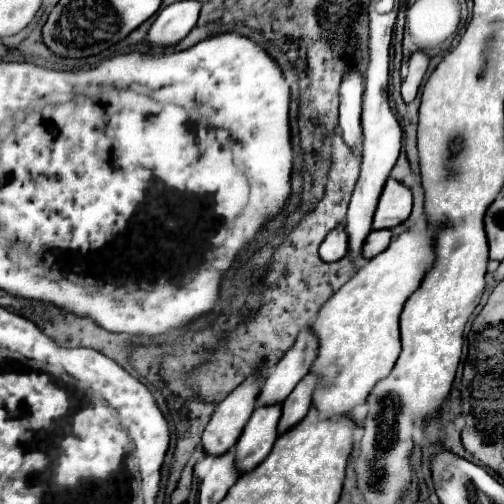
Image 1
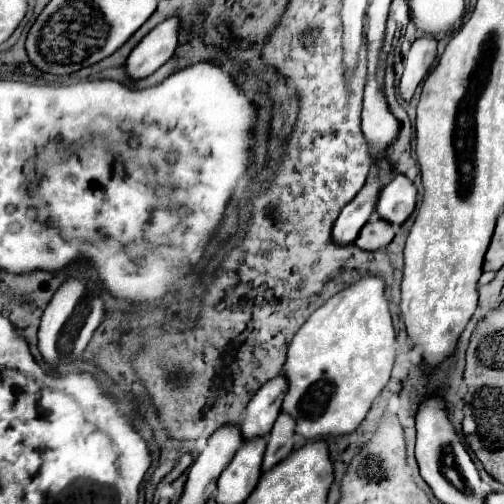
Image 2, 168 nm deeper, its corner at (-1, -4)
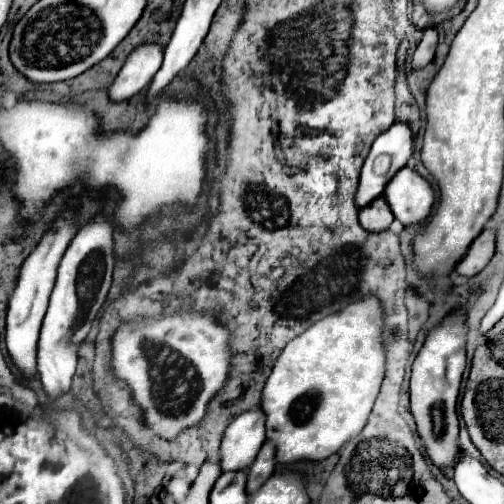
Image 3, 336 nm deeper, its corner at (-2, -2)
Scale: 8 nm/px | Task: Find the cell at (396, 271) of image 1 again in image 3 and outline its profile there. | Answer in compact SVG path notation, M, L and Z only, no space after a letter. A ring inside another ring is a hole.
M374 294L346 304L342 310L328 314L290 340L278 356L272 374L262 392L262 410L266 412L266 438L276 444L276 460L292 464L298 460L324 460L360 432L368 420L372 404L380 392L386 372L384 346L384 310Z

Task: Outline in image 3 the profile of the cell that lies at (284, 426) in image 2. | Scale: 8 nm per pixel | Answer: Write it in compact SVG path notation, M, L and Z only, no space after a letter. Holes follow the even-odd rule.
M264 442L262 450L258 452L254 464L248 470L248 484L246 490L248 494L252 494L254 490L258 490L274 472L276 462L274 462L274 446L270 446L270 442Z

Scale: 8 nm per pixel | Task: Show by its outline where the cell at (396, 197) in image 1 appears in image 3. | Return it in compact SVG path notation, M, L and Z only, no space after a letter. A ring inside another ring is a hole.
M402 168L386 186L384 198L392 214L404 224L424 222L434 204L432 186L410 168Z

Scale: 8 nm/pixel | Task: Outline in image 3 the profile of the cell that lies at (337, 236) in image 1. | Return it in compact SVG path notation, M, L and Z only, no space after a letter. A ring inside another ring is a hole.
M396 122L386 132L382 132L362 166L360 184L356 190L356 206L370 206L374 198L378 198L386 184L394 178L394 174L406 166L406 160L412 154L412 134L408 124Z

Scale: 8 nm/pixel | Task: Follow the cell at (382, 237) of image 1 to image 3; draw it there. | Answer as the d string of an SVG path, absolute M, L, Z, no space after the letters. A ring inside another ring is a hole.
M384 196L376 198L368 208L360 210L360 224L364 226L364 230L370 230L374 234L386 230L392 224L392 220L394 220L394 214L386 204Z

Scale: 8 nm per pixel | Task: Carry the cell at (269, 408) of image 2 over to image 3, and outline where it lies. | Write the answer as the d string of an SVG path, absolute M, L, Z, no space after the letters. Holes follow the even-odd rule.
M246 410L236 416L224 432L220 446L220 466L226 470L248 468L266 440L264 410Z

